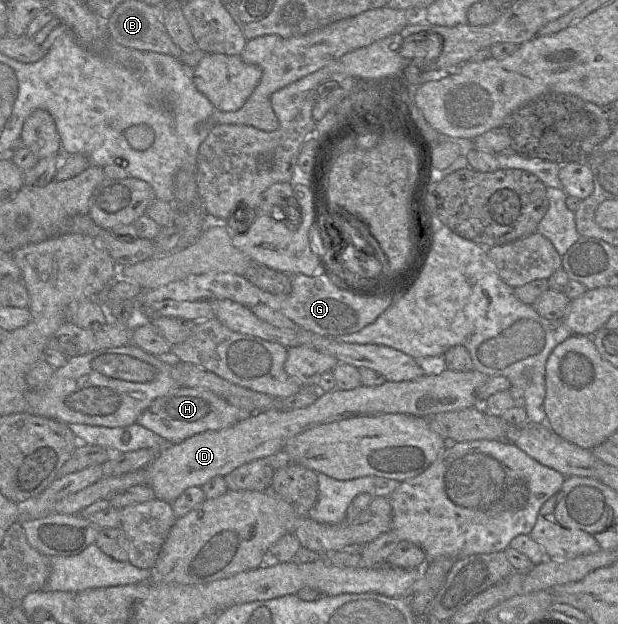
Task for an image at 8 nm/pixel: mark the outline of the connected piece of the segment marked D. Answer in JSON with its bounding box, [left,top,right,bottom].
[145,369,488,503]

